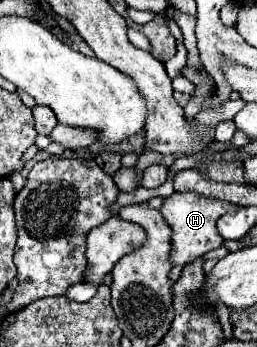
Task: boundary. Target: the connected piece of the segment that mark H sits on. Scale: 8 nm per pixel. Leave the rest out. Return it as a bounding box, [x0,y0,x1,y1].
[160,192,232,264]

